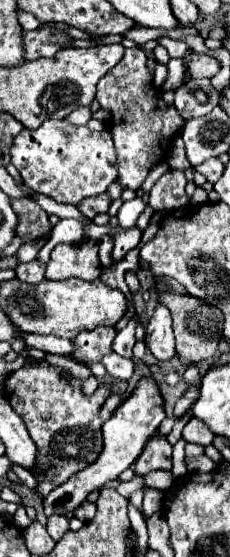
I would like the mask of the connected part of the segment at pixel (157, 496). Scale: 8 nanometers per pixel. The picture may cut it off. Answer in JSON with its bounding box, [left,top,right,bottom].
[142,489,162,519]

